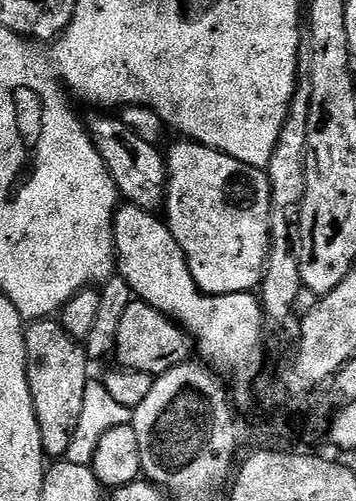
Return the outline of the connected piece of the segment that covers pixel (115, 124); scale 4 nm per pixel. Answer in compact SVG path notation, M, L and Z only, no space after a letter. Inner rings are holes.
M93 113L90 119L87 119L87 130L95 149L99 153L99 157L103 157L103 161L107 165L107 169L111 173L111 177L117 186L117 194L128 206L138 207L140 211L160 212L165 205L165 155L162 148L155 143L148 143L139 137L135 137L135 133L131 133L131 129L127 129L127 125L123 125L123 121L119 117L108 119L108 114Z

